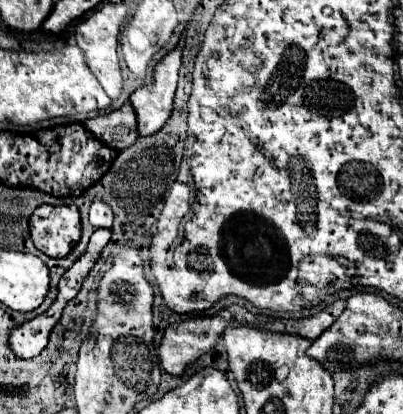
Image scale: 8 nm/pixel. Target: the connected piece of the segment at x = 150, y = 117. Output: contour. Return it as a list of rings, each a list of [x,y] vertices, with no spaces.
[[[186,31],[180,35],[178,45],[168,51],[168,55],[154,67],[152,83],[138,87],[132,95],[132,107],[138,115],[138,131],[142,137],[156,133],[168,121],[172,113],[174,91],[178,83],[178,69],[182,65],[182,51],[184,51]]]

